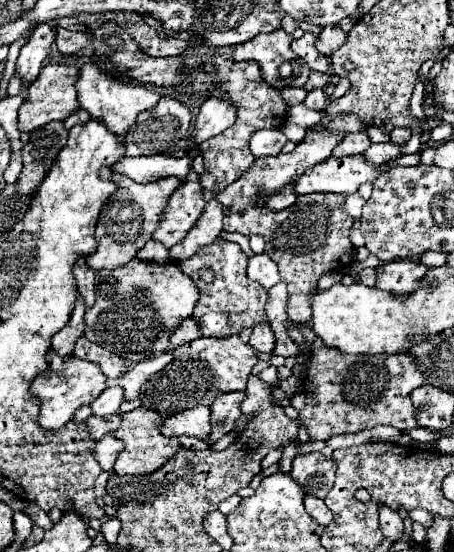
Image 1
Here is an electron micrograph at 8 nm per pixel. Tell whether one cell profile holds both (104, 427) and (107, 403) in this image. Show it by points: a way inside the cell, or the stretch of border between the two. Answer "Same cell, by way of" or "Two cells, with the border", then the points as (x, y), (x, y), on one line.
Two cells, with the border (93, 414), (95, 417), (107, 418), (113, 416), (115, 413), (120, 412)

